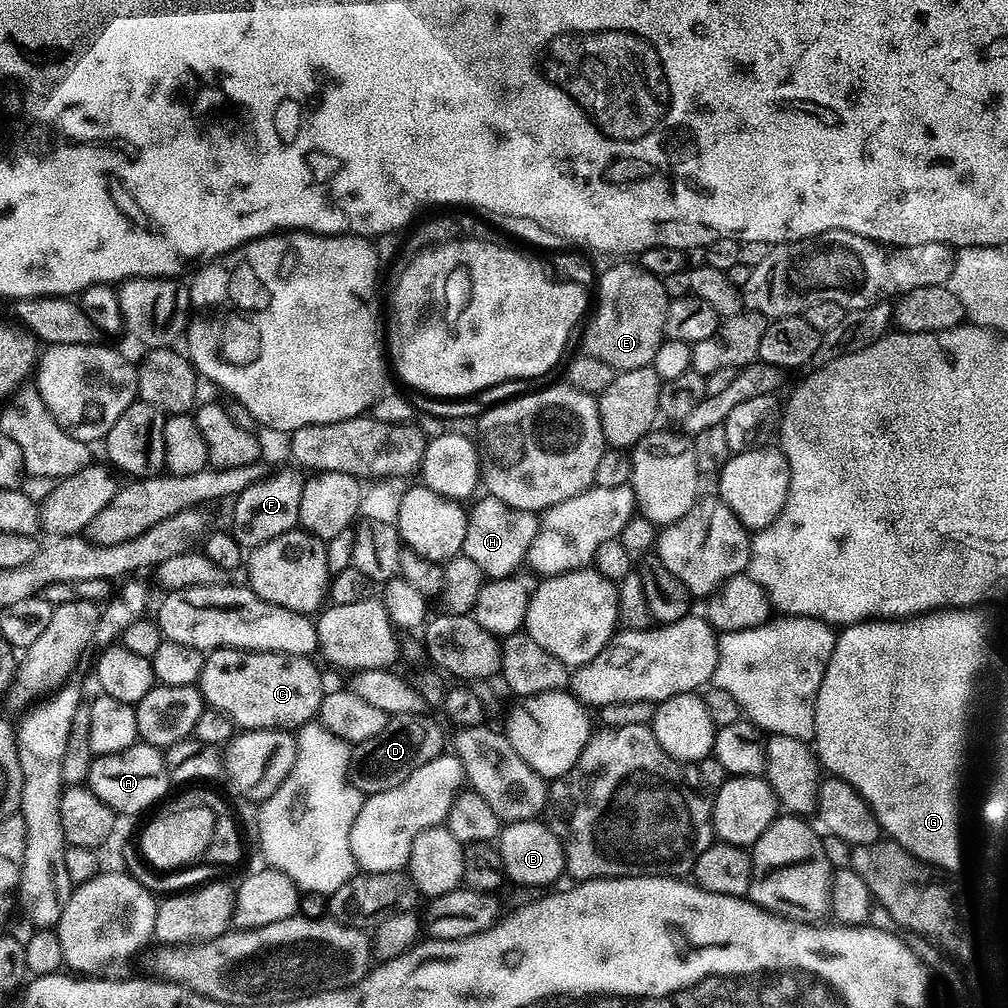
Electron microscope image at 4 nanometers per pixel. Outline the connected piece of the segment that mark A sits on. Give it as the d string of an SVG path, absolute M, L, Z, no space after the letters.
M137 742L118 754L106 754L93 759L86 787L113 812L124 816L136 816L156 804L170 789L164 752L143 742Z

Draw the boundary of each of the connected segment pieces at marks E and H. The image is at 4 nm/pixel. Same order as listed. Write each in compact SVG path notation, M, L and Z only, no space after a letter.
M636 262L616 264L599 273L595 288L592 324L583 325L583 355L602 358L602 362L617 372L649 367L654 354L658 354L658 346L666 339L664 323L670 297L664 289L663 279L650 274Z
M487 494L481 495L476 502L473 508L467 509L466 542L462 554L470 558L470 562L475 562L487 579L511 576L519 564L527 561L530 546L540 529L540 516L530 510L506 506L506 502L498 502L498 498Z

